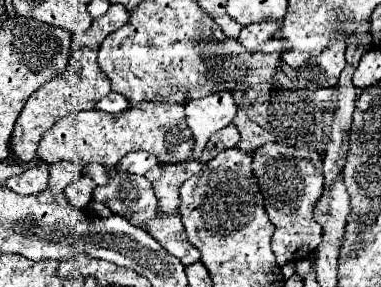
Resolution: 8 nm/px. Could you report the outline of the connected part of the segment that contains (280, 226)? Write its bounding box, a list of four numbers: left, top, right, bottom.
[253,143,323,265]

